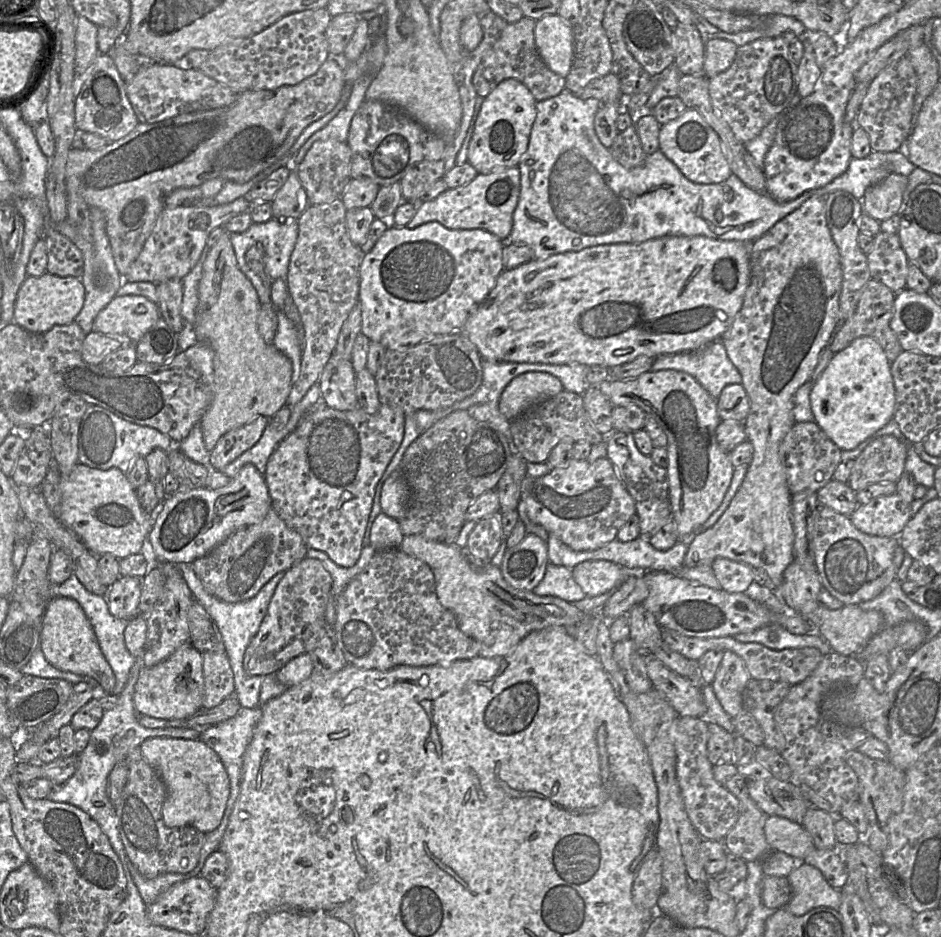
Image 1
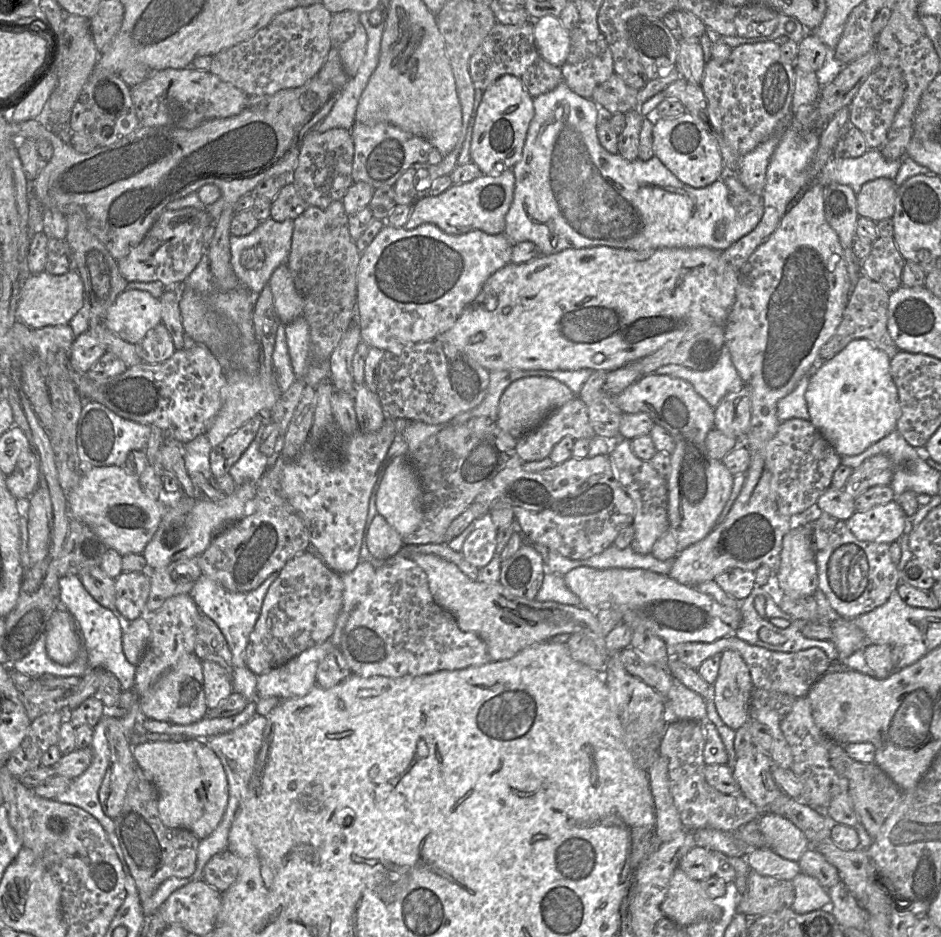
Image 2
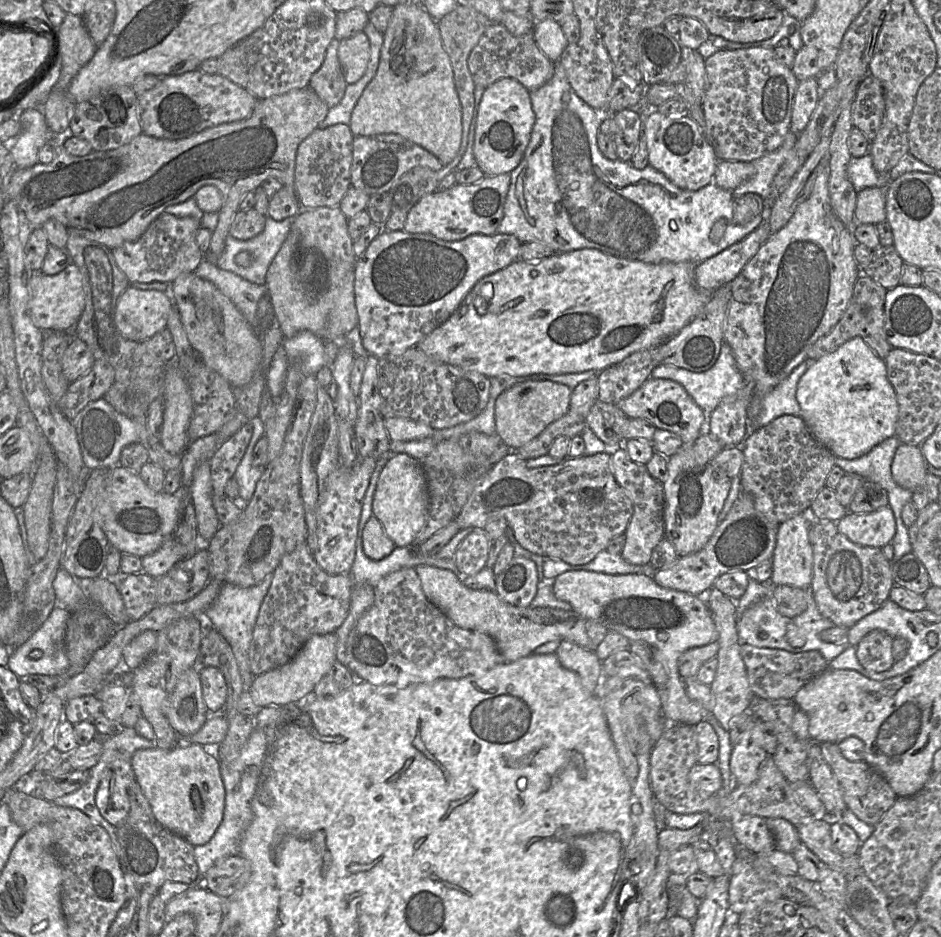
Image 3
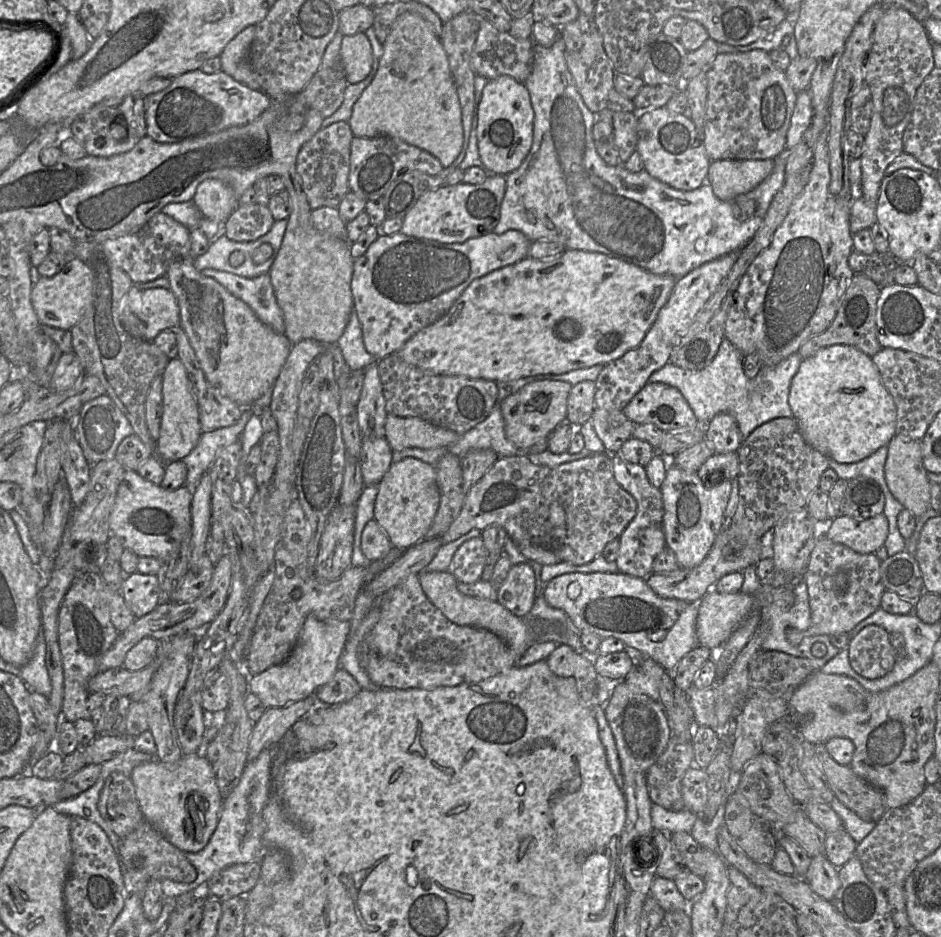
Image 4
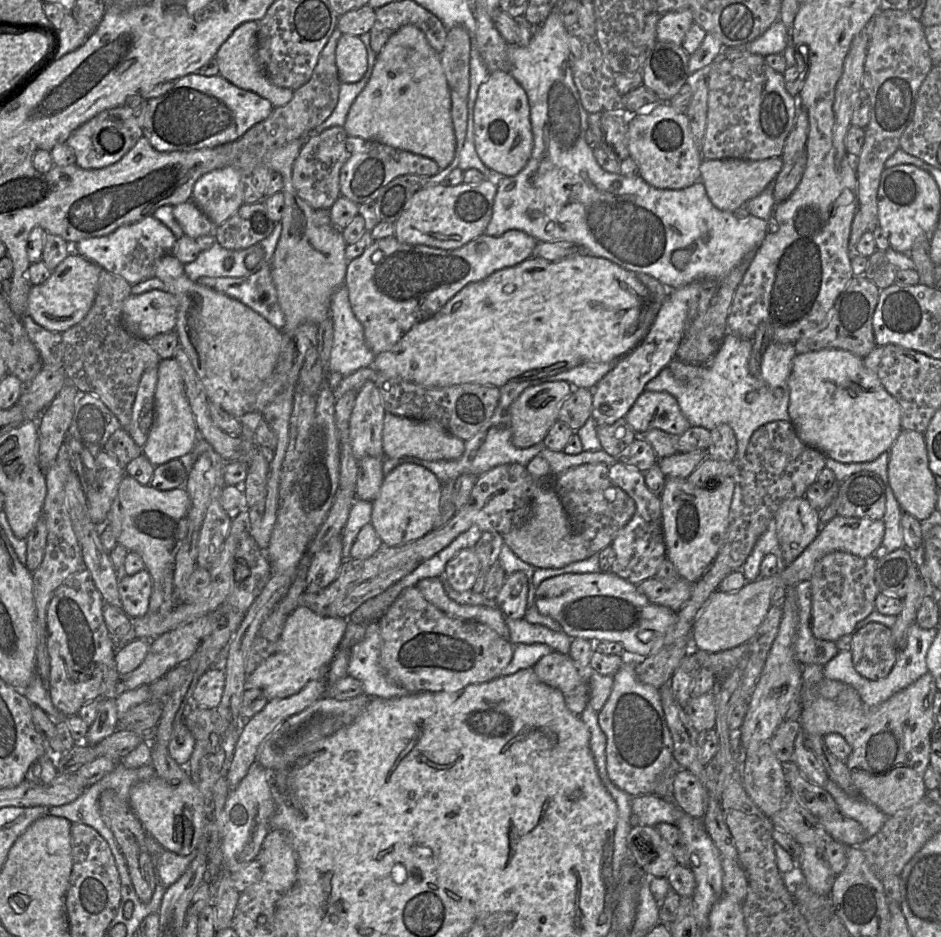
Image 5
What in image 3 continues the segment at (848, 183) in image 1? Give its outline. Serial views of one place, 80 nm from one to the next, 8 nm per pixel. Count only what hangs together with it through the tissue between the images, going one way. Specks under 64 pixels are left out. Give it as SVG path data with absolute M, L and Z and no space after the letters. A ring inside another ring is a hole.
M560 62L554 63L553 77L542 87L530 92L532 109L535 114L535 123L532 128L531 137L524 152L520 164L513 169L510 175L510 187L504 203L504 214L500 225L497 228L498 234L509 234L515 236L521 243L539 243L548 246L554 253L564 253L584 248L597 249L606 254L632 261L658 264L661 262L690 262L699 264L711 257L714 257L741 241L748 234L753 232L762 221L762 214L758 214L751 221L743 225L737 225L733 221L733 191L724 190L715 183L710 183L698 191L686 191L671 183L664 174L647 165L644 169L636 169L629 162L622 160L609 160L599 150L597 145L597 135L599 131L599 119L605 119L610 111L595 111L587 105L574 92L568 82L566 72ZM869 153L850 159L847 166L847 177L857 194L869 187L886 187L891 182L887 173L878 173L874 169L873 159ZM720 219L726 221L726 229L723 238L718 243L710 240L709 234L712 226Z

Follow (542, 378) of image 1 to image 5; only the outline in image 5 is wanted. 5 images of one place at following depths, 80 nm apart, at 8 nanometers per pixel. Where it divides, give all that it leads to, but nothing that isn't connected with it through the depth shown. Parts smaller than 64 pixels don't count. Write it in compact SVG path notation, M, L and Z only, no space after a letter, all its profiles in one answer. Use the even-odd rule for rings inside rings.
M567 381L543 382L526 388L510 406L511 441L517 448L529 448L543 442L550 427L558 420L563 401L575 388Z

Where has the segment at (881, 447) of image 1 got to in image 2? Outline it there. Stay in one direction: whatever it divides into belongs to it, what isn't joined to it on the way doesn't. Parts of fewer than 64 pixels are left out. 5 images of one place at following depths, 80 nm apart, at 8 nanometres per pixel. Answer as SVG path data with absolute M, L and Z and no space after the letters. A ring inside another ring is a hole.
M885 454L867 458L853 469L843 490L853 499L875 485L890 485L894 474L894 464Z

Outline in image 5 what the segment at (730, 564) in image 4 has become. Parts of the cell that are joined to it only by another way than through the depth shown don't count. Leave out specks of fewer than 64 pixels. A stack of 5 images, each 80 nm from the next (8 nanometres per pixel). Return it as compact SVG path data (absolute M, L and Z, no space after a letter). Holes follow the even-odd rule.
M653 577L636 586L650 602L677 612L691 597L694 584L682 578L676 581L662 581Z

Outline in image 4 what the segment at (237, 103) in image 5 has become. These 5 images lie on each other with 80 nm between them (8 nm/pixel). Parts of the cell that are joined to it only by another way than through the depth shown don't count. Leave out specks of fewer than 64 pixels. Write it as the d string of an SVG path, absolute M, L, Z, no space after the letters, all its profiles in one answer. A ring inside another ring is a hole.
M200 69L171 79L167 88L143 99L146 136L158 143L178 143L248 125L271 105L264 92L250 89L222 71L207 75Z

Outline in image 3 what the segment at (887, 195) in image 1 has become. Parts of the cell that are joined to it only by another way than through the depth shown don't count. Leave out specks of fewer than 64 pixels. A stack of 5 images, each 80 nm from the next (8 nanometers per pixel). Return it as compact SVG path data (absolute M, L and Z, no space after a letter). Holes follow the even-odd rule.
M869 187L857 194L854 223L879 224L886 221L886 187Z

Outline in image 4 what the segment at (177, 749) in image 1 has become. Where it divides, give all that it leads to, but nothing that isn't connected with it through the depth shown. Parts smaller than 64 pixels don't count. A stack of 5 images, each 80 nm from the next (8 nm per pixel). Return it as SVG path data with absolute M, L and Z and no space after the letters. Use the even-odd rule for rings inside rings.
M200 753L183 754L174 763L155 759L135 767L130 774L144 819L181 851L202 850L213 835L223 805L215 773Z

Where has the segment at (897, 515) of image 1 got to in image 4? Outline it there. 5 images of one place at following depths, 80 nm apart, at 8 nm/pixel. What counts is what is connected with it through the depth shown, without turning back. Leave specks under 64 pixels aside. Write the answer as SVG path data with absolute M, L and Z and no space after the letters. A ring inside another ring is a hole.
M884 513L868 519L856 519L841 514L824 528L824 534L830 540L860 554L875 553L884 546L888 531L888 519Z

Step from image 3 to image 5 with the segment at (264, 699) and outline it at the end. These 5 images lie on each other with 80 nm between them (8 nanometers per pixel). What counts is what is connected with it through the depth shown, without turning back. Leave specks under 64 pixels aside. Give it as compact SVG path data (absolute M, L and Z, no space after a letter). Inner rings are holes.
M299 605L287 618L274 652L246 677L246 686L261 689L268 700L298 693L309 681L326 679L330 663L345 633L348 618L321 616Z

